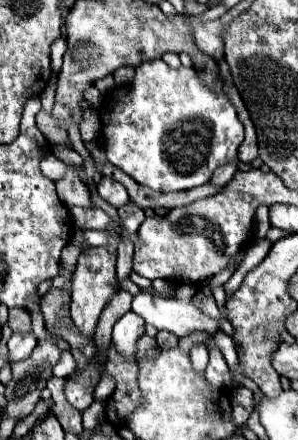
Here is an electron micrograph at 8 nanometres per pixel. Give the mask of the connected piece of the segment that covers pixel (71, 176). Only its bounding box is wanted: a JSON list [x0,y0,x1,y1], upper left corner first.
[57,163,93,209]

